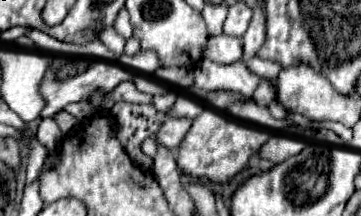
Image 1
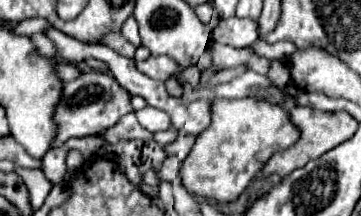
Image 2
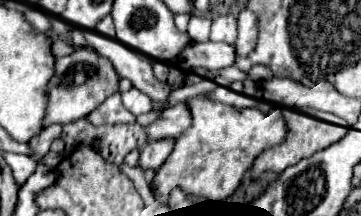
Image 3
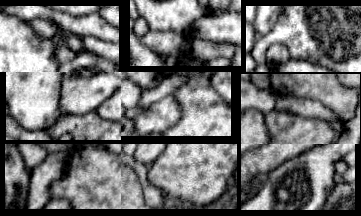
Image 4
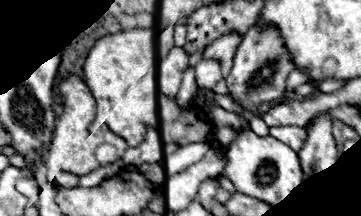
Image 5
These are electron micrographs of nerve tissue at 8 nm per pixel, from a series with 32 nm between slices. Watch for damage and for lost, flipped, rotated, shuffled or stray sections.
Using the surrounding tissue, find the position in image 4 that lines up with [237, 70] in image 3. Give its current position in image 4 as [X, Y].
[251, 56]

